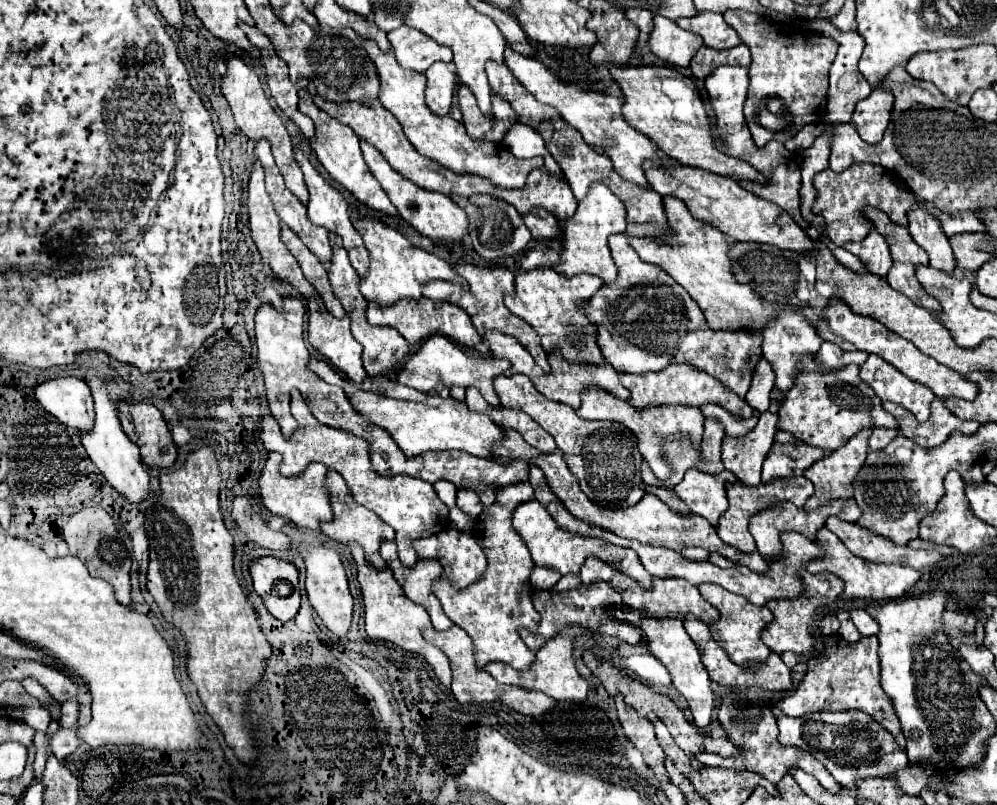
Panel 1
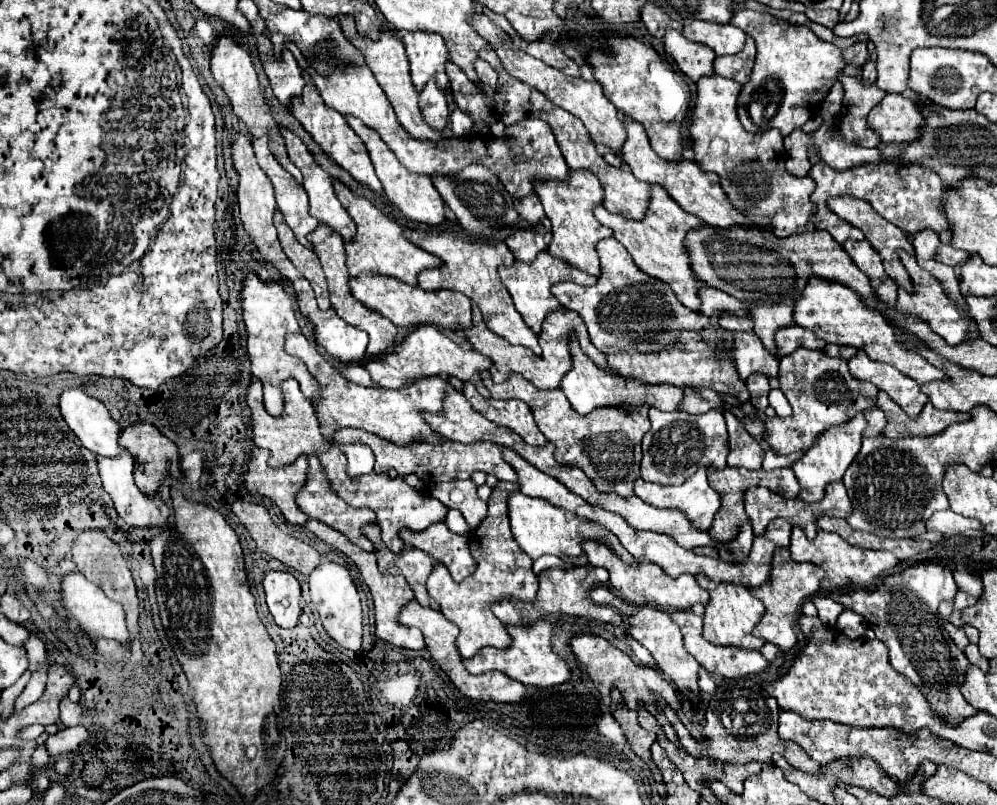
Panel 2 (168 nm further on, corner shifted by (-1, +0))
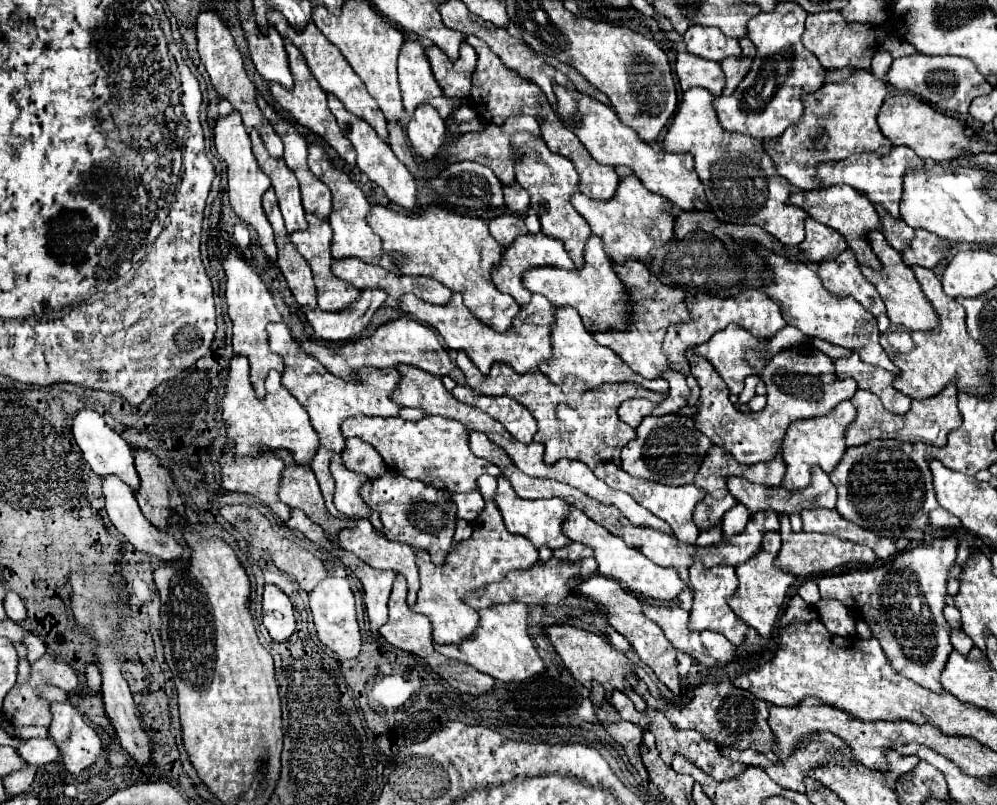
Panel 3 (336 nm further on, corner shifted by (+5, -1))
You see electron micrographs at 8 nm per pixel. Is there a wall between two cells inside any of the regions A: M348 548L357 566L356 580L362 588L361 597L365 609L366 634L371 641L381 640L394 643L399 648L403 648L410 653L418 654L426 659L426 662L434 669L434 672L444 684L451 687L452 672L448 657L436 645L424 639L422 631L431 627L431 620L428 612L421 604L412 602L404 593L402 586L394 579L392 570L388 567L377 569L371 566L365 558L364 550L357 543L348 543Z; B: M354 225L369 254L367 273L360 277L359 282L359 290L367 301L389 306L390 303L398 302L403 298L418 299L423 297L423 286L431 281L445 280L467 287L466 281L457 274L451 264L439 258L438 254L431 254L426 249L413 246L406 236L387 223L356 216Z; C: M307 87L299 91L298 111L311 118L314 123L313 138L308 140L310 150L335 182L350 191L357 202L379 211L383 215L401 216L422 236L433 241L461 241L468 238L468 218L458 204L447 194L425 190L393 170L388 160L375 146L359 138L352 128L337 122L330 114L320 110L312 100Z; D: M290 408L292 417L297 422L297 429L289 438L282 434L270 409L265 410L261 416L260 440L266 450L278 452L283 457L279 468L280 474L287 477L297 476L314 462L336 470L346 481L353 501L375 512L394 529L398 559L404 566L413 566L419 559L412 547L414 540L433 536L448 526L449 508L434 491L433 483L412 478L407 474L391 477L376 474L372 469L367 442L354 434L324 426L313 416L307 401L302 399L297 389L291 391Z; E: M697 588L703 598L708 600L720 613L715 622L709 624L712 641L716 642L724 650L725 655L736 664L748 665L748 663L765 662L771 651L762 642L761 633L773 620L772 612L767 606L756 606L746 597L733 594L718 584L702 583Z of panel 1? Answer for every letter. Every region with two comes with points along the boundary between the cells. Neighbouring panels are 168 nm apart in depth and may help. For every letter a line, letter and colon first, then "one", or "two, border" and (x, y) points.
A: one
B: one
C: two, border (359, 138), (359, 147), (367, 168), (399, 214)
D: one
E: one

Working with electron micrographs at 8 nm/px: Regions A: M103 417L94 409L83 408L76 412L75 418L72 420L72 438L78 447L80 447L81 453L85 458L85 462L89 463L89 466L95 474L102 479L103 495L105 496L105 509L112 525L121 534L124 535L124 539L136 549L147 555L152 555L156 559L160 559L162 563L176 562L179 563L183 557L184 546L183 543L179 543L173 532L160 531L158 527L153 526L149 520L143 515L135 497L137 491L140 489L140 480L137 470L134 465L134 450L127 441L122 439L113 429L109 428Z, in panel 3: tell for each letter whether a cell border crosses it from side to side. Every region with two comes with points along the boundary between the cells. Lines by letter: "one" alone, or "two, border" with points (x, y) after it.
A: two, border (103, 478), (110, 474), (120, 478), (134, 494)

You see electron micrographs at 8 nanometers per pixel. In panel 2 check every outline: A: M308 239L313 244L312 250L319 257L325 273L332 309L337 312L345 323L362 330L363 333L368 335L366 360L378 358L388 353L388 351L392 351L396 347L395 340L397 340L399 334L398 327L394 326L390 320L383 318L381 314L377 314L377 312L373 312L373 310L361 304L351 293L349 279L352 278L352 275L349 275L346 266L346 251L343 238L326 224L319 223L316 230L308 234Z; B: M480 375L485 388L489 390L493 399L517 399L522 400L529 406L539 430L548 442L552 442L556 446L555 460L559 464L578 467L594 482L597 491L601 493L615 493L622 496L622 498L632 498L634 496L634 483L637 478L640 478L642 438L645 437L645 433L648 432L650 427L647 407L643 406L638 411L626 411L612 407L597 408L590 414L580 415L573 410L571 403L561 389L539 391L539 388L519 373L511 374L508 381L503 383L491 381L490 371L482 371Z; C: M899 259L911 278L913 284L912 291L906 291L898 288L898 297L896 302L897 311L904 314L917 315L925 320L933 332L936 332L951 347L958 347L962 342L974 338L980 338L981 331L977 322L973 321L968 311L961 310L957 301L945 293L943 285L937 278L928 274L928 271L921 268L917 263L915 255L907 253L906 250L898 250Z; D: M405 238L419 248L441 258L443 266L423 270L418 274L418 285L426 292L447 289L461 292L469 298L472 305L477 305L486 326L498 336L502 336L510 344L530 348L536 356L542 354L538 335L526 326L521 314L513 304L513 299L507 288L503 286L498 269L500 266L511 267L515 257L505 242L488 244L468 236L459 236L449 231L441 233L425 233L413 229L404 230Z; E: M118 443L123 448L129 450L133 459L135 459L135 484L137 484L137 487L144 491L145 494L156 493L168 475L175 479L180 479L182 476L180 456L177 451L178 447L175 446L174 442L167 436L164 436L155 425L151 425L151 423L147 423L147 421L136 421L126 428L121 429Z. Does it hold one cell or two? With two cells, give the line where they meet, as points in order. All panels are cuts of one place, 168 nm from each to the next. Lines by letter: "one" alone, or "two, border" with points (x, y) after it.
A: one
B: one
C: one
D: one
E: one

